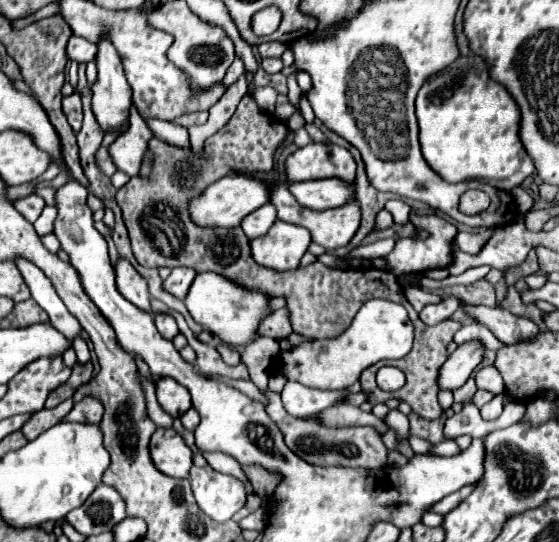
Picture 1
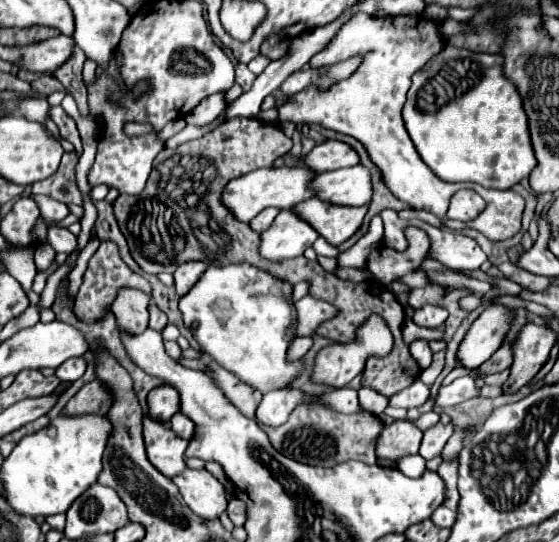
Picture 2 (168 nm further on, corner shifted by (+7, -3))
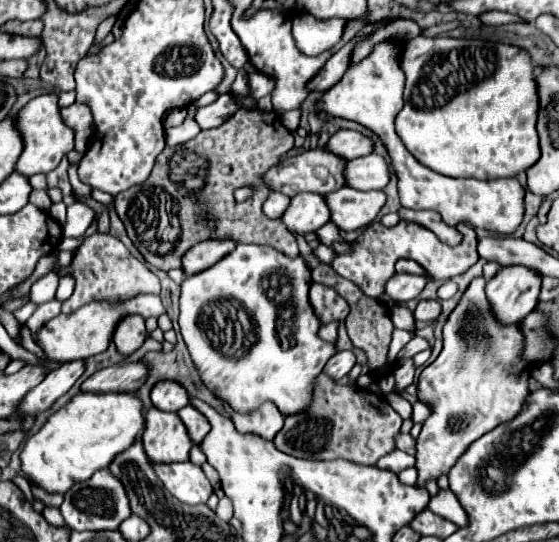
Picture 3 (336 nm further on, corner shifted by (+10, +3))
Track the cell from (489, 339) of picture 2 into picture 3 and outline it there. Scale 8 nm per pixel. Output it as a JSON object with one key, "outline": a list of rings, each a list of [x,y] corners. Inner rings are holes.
{"outline":[[[524,265],[502,267],[488,283],[486,295],[502,323],[522,321],[538,303],[542,275]]]}

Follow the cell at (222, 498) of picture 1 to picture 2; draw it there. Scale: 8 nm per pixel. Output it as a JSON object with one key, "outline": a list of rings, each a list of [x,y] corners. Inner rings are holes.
{"outline":[[[185,469],[173,479],[193,513],[205,519],[219,519],[227,509],[225,487],[205,469]]]}

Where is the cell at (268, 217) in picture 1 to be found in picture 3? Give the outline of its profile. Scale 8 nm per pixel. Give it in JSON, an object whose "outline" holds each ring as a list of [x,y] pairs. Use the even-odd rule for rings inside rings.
{"outline":[[[272,193],[264,203],[264,213],[272,219],[278,219],[286,211],[286,205],[290,205],[290,197],[286,197],[282,193]]]}

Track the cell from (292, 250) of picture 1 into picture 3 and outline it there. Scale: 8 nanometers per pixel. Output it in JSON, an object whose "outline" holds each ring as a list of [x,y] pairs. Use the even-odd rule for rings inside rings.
{"outline":[[[318,193],[294,195],[282,221],[286,223],[288,231],[296,231],[300,235],[308,231],[318,231],[324,223],[330,221],[330,211],[324,195]]]}

